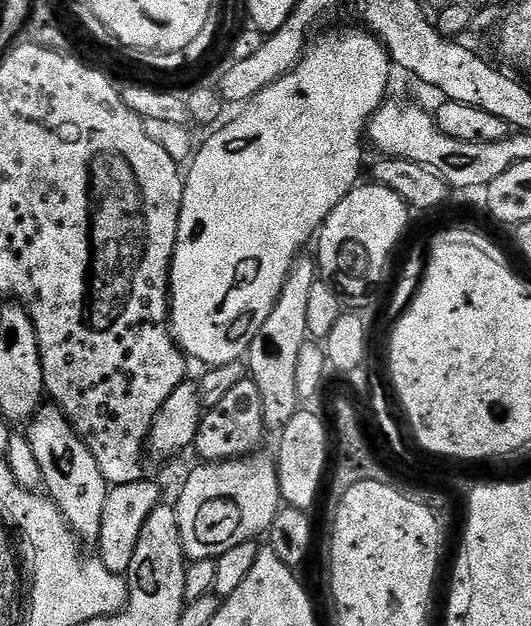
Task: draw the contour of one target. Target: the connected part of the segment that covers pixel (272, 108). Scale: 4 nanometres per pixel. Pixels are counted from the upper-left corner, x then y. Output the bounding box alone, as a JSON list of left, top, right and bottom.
[170,30,392,368]

